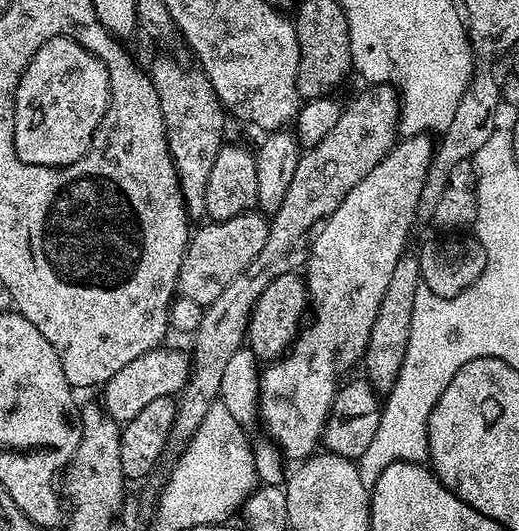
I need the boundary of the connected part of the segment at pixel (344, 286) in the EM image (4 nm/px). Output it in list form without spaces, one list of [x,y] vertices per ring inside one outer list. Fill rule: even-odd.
[[[424,134],[399,141],[390,154],[384,156],[384,160],[376,164],[376,168],[372,168],[372,172],[368,172],[368,176],[364,176],[364,180],[360,180],[360,184],[356,184],[348,196],[344,196],[336,212],[332,212],[313,235],[310,256],[304,267],[308,306],[312,311],[308,325],[295,338],[288,353],[269,363],[260,374],[260,422],[266,425],[267,432],[271,434],[267,435],[287,459],[305,460],[319,449],[334,397],[340,389],[338,377],[363,361],[372,324],[376,321],[381,301],[388,289],[388,280],[392,277],[396,262],[407,249],[410,229],[416,226],[414,213],[420,200],[420,188],[424,188],[424,180],[428,176],[430,161],[436,149],[435,143],[430,141]]]

